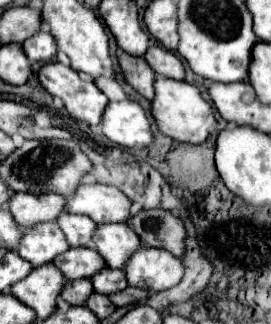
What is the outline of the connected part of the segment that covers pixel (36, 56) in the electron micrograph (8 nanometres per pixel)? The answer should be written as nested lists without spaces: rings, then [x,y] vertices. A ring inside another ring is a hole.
[[[38,32],[36,36],[28,38],[24,44],[24,52],[32,62],[54,62],[58,48],[56,48],[56,40],[50,32]]]

